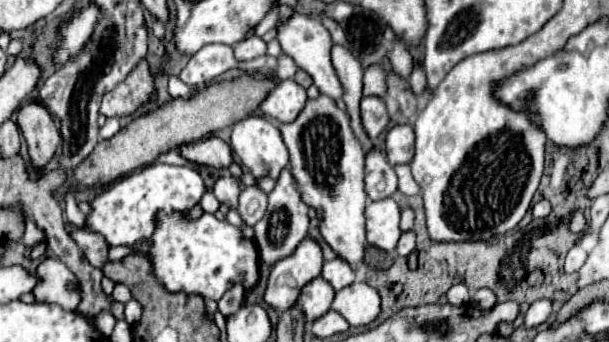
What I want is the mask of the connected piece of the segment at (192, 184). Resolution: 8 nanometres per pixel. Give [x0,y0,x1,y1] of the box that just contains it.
[86,162,204,246]

